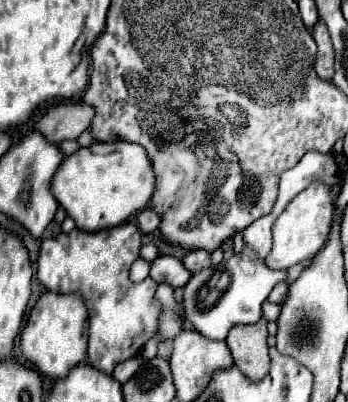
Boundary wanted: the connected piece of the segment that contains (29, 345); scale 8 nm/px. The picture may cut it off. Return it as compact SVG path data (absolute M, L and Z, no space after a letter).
M53 291L43 293L35 303L35 307L31 309L27 325L21 333L23 357L47 377L53 377L53 379L65 377L69 369L81 363L87 353L85 321L87 321L87 307L81 295L53 293Z

